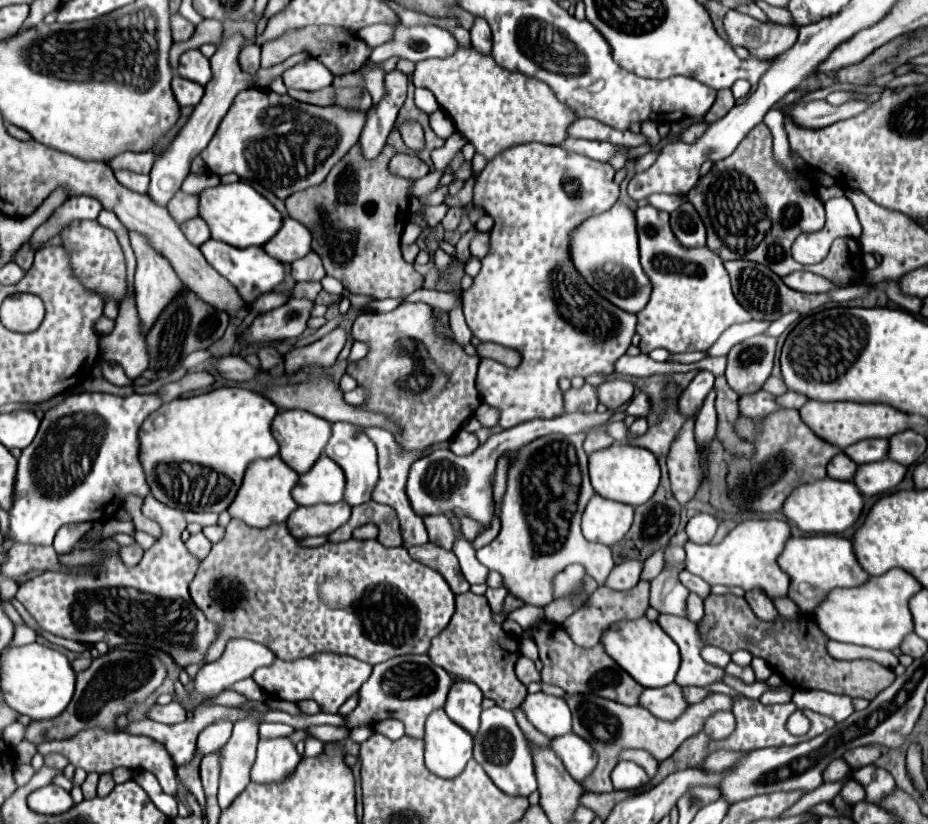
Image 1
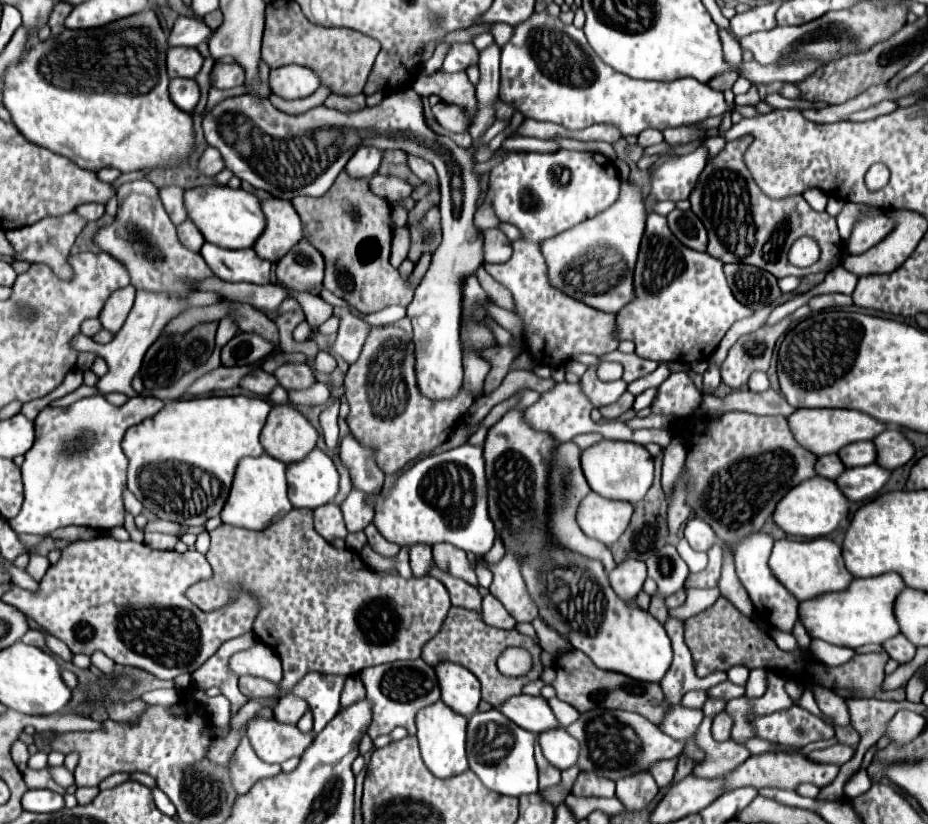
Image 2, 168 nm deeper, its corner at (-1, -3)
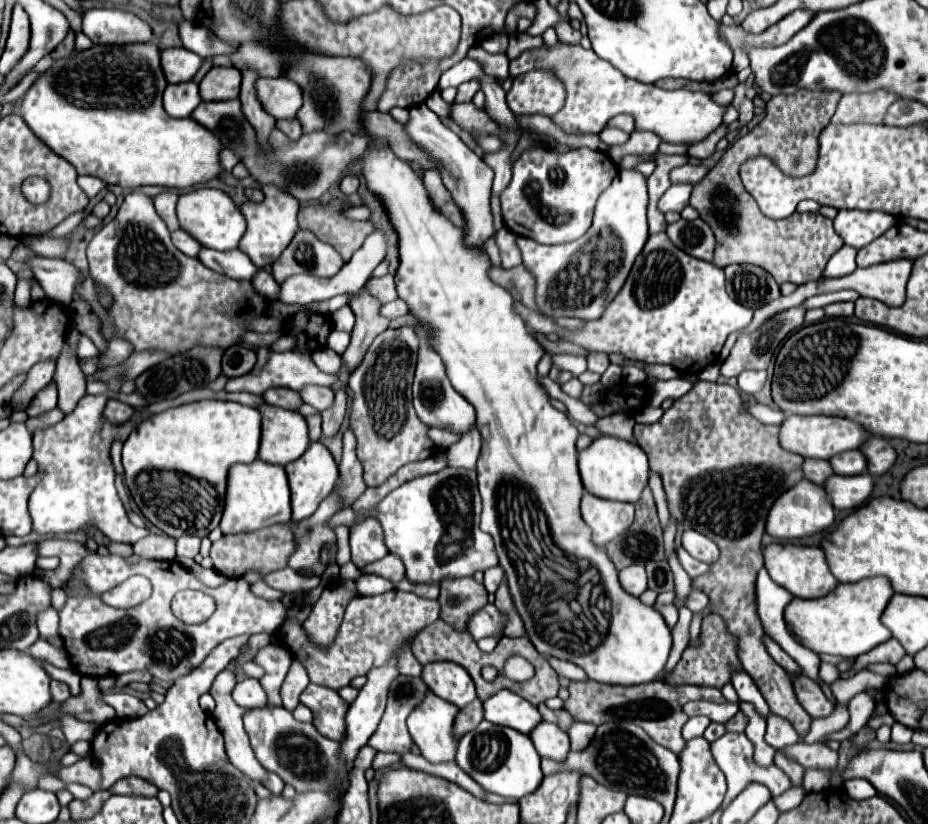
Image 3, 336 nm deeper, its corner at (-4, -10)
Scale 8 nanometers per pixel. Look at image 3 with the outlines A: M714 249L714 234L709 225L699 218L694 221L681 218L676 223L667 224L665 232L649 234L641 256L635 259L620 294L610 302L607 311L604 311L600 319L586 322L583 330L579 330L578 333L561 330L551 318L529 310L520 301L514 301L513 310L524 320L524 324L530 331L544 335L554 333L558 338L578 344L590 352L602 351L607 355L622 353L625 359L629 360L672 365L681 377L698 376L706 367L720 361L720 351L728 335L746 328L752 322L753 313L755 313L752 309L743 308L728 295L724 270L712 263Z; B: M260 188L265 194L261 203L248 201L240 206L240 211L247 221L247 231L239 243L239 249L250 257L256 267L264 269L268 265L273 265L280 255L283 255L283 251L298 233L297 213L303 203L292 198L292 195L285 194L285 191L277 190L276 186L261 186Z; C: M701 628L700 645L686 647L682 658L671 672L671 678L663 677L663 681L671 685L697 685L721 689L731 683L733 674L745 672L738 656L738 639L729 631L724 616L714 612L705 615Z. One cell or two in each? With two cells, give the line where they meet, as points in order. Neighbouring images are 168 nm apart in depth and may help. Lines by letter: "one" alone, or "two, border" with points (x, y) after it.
A: two, border (665, 231), (665, 234), (687, 254), (711, 262)
B: one
C: one

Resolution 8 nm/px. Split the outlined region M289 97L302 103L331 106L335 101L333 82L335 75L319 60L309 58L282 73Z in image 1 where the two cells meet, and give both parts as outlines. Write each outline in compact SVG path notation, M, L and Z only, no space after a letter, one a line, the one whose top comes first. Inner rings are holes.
M309 58L284 71L281 77L286 88L311 92L333 86L335 75L319 60Z
M333 86L311 92L287 88L287 94L289 97L296 99L296 101L321 107L331 106L331 103L335 101Z

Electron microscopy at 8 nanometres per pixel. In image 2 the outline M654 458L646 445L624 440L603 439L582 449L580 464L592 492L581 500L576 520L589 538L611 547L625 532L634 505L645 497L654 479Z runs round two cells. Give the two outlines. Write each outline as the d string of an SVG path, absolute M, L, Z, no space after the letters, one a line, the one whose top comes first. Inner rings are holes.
M603 439L582 449L580 464L592 492L604 498L637 505L651 488L654 479L654 458L646 445L624 440Z
M589 492L581 500L576 520L587 537L611 547L627 529L633 511L634 505L627 501L608 499Z

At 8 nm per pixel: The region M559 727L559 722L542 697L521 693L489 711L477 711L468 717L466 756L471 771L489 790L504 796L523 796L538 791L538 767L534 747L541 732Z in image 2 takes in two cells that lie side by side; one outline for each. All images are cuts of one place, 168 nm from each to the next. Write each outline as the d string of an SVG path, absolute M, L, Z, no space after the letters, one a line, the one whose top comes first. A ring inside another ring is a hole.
M521 693L508 698L505 703L497 705L494 709L509 718L511 722L518 724L520 728L537 736L541 732L559 727L548 700L542 697Z
M492 708L477 711L468 717L466 756L471 771L489 790L504 796L523 796L538 791L538 767L534 758L537 735L511 722Z

